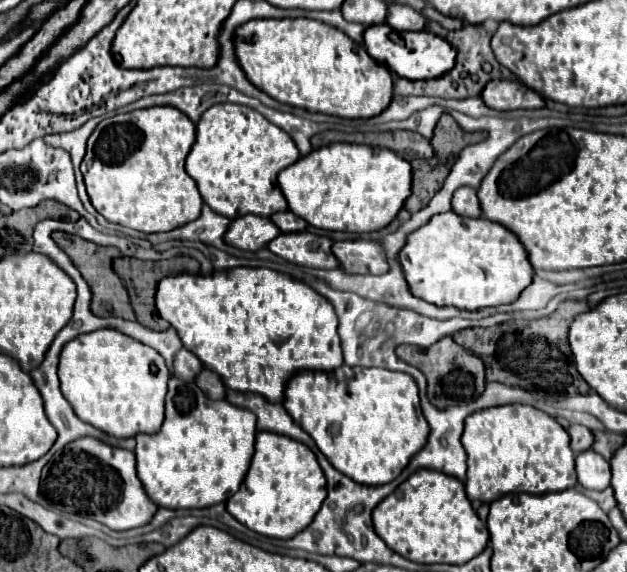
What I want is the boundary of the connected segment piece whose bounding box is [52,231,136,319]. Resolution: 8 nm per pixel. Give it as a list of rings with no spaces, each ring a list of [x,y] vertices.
[[[64,231],[52,233],[52,239],[58,243],[60,249],[64,249],[70,255],[72,263],[78,267],[78,271],[82,273],[82,277],[90,285],[90,291],[92,291],[92,313],[94,315],[100,315],[100,317],[118,315],[122,319],[136,319],[134,311],[132,311],[132,305],[128,301],[126,287],[122,285],[120,277],[112,269],[112,259],[122,255],[118,249],[114,249],[114,247],[100,247],[100,245],[96,245],[92,241],[86,241],[86,239],[76,237],[76,235],[68,235]]]

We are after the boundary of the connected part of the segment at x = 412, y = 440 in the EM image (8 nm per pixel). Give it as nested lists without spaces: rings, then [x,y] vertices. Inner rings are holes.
[[[342,365],[334,371],[298,371],[284,391],[284,407],[306,433],[316,441],[318,449],[328,461],[362,485],[384,485],[396,479],[408,465],[410,457],[416,455],[430,433],[430,427],[422,415],[416,381],[400,371],[378,369],[378,367],[348,367]]]

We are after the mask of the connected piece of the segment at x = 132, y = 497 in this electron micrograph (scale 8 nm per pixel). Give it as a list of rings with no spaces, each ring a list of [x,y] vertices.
[[[82,437],[82,439],[68,443],[64,447],[64,451],[58,453],[42,469],[42,493],[44,493],[50,509],[54,509],[56,513],[80,513],[84,517],[90,517],[90,519],[96,519],[96,521],[108,525],[110,529],[116,529],[116,531],[146,525],[158,509],[158,505],[154,505],[150,501],[150,497],[146,497],[146,491],[142,489],[142,483],[138,481],[134,453],[126,451],[126,449],[110,447],[108,443],[104,443],[96,437]]]

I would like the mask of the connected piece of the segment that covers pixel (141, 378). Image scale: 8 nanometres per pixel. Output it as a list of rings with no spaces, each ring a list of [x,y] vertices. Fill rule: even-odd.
[[[100,329],[100,331],[84,333],[82,337],[68,341],[60,353],[58,377],[60,377],[62,393],[72,405],[74,413],[82,421],[94,425],[96,429],[108,435],[134,437],[136,433],[154,433],[160,429],[164,421],[164,397],[166,397],[168,379],[170,379],[170,369],[166,367],[164,357],[156,349],[120,331]]]

